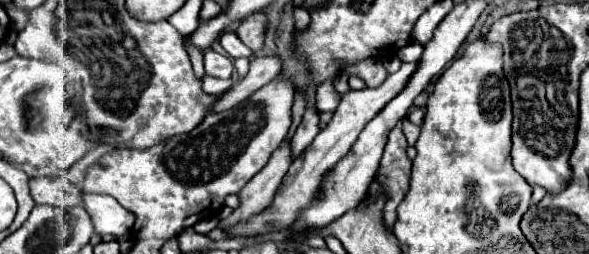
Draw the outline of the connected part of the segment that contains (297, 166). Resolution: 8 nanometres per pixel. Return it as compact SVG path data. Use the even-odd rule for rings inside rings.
M402 63L402 67L396 73L388 75L388 79L380 87L376 87L376 89L366 87L362 91L350 91L350 93L342 95L342 101L336 107L328 125L316 135L312 145L306 147L302 157L298 157L298 161L294 161L290 165L280 189L274 197L274 203L260 215L250 217L248 223L236 225L230 233L258 235L258 233L266 233L266 231L278 231L278 229L290 225L290 221L294 221L294 213L298 213L298 209L302 209L302 205L310 205L310 201L314 199L314 189L318 189L318 181L322 179L322 173L326 173L326 169L330 169L330 165L334 165L334 161L342 159L348 153L348 149L356 143L356 139L358 139L360 131L366 127L366 123L372 117L376 117L384 109L386 103L390 103L398 93L402 93L402 89L406 87L406 83L410 81L410 77L414 75L416 69L418 69L418 63Z

